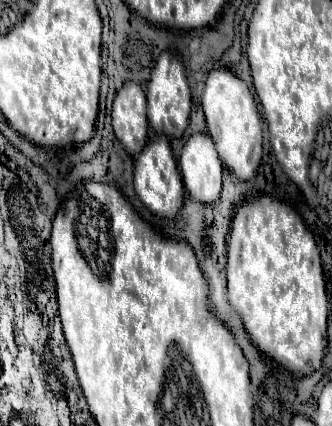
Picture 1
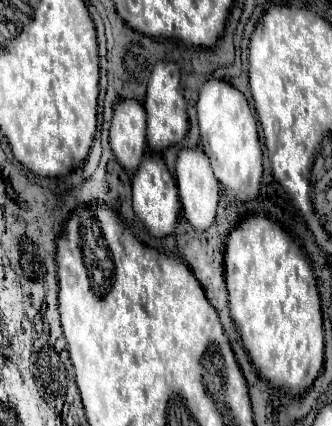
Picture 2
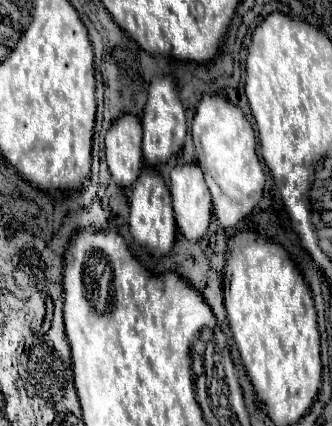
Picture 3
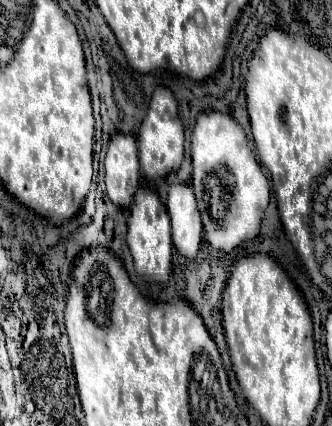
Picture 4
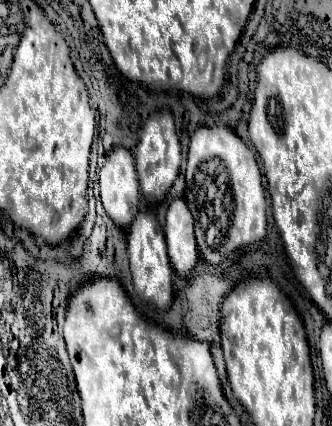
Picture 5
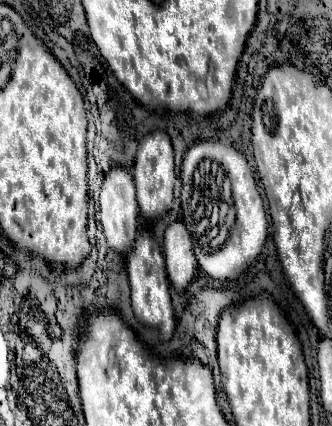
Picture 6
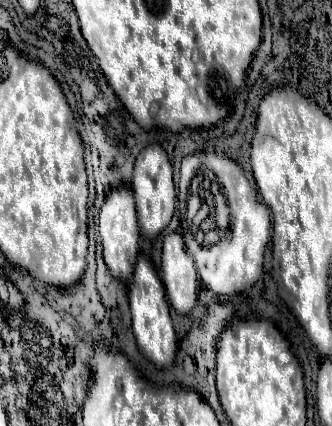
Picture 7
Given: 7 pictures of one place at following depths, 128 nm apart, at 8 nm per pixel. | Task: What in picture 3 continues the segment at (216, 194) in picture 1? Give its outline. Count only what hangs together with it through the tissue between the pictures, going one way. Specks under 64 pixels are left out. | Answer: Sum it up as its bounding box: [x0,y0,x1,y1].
[170,164,212,242]

